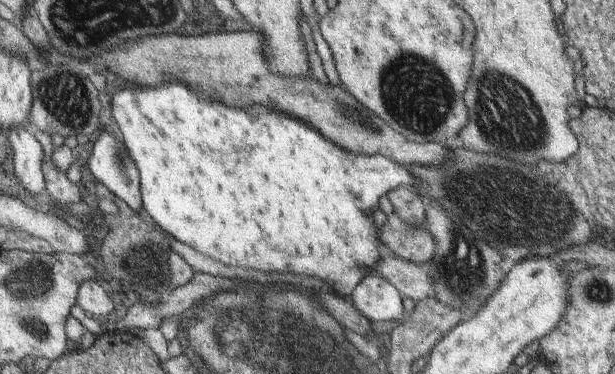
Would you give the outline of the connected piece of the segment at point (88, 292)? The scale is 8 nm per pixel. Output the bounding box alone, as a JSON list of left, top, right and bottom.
[78,281,120,315]

